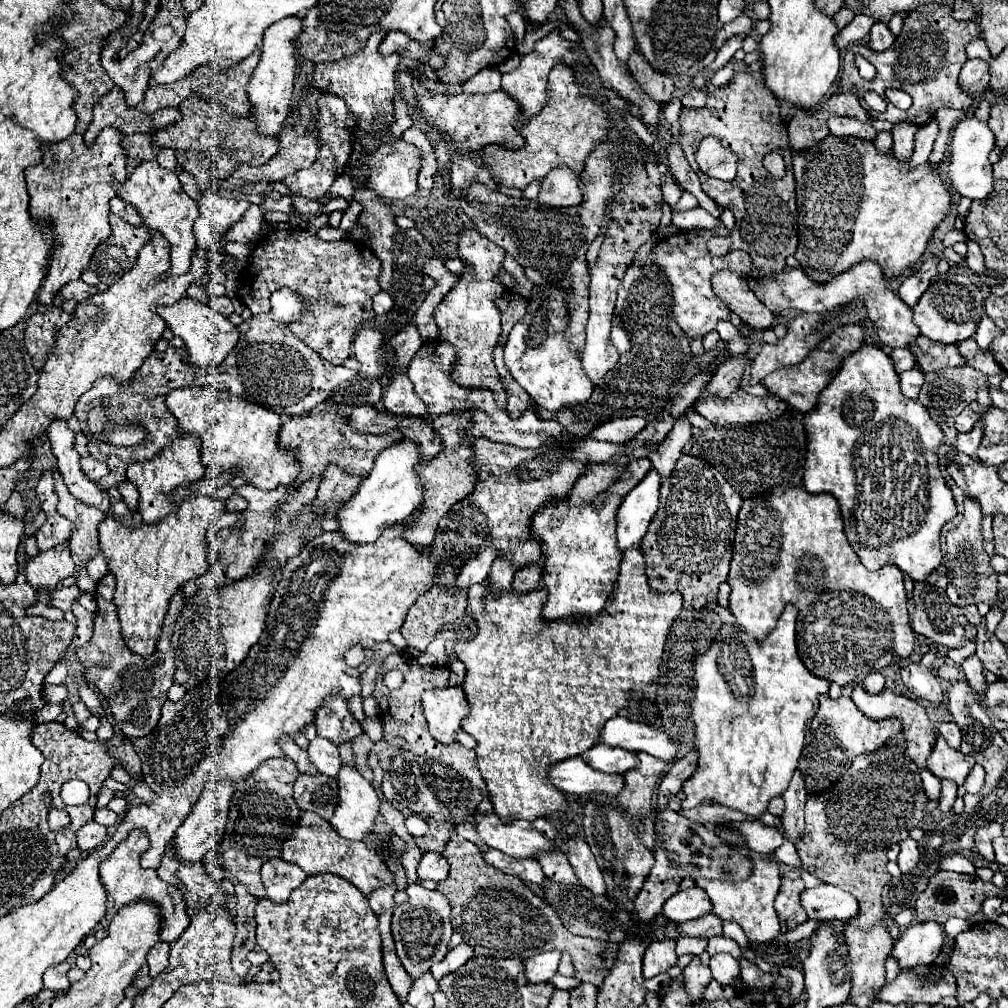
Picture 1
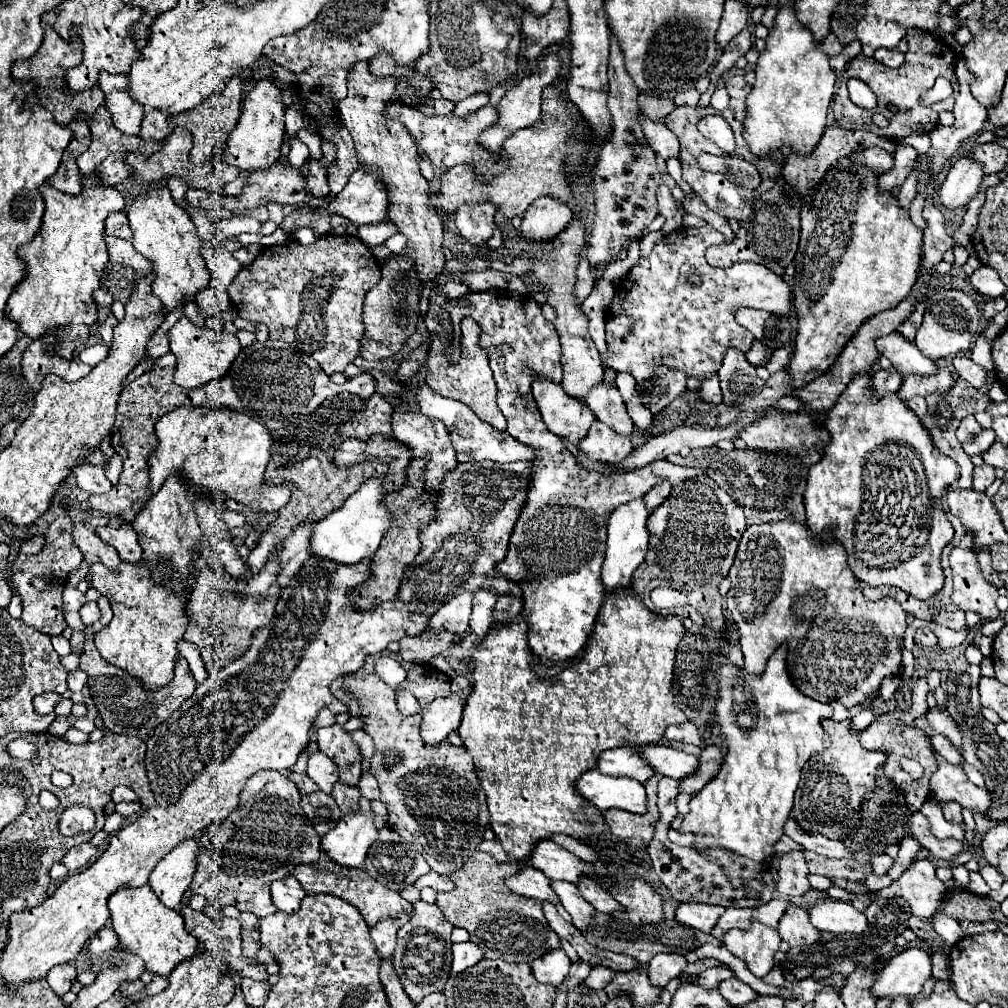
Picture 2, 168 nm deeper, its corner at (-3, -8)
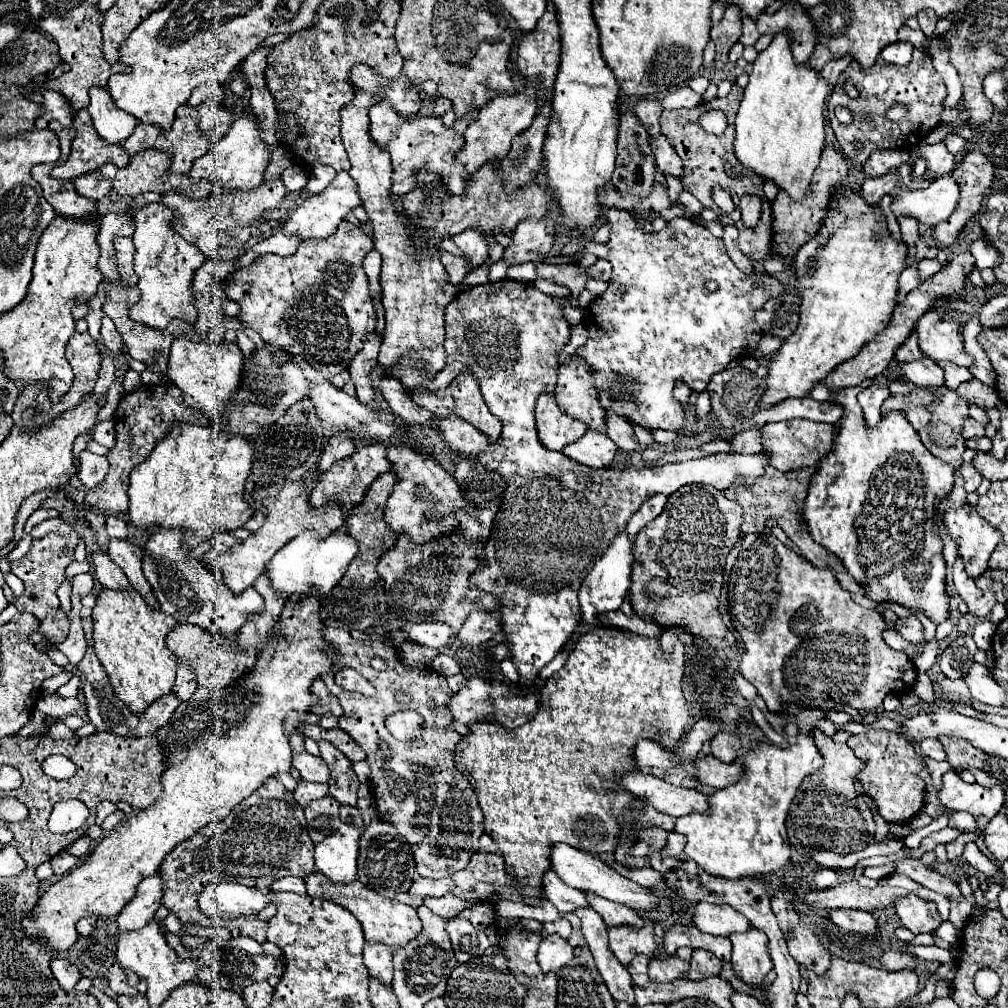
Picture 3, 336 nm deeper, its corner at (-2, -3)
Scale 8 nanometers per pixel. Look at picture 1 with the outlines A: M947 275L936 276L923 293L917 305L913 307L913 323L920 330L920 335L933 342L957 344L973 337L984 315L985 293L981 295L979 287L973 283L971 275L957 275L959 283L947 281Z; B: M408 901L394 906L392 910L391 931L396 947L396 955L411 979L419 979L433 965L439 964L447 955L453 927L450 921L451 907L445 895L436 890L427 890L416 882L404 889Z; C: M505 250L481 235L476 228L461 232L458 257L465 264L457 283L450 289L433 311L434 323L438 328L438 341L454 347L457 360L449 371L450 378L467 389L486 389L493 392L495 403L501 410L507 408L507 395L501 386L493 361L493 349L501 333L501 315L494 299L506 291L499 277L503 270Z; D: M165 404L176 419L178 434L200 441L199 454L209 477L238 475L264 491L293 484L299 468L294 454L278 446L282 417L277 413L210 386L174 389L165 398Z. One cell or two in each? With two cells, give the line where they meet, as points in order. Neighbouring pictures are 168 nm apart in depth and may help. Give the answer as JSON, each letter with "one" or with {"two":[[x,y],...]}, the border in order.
{"A":"one","B":"one","C":"one","D":"one"}

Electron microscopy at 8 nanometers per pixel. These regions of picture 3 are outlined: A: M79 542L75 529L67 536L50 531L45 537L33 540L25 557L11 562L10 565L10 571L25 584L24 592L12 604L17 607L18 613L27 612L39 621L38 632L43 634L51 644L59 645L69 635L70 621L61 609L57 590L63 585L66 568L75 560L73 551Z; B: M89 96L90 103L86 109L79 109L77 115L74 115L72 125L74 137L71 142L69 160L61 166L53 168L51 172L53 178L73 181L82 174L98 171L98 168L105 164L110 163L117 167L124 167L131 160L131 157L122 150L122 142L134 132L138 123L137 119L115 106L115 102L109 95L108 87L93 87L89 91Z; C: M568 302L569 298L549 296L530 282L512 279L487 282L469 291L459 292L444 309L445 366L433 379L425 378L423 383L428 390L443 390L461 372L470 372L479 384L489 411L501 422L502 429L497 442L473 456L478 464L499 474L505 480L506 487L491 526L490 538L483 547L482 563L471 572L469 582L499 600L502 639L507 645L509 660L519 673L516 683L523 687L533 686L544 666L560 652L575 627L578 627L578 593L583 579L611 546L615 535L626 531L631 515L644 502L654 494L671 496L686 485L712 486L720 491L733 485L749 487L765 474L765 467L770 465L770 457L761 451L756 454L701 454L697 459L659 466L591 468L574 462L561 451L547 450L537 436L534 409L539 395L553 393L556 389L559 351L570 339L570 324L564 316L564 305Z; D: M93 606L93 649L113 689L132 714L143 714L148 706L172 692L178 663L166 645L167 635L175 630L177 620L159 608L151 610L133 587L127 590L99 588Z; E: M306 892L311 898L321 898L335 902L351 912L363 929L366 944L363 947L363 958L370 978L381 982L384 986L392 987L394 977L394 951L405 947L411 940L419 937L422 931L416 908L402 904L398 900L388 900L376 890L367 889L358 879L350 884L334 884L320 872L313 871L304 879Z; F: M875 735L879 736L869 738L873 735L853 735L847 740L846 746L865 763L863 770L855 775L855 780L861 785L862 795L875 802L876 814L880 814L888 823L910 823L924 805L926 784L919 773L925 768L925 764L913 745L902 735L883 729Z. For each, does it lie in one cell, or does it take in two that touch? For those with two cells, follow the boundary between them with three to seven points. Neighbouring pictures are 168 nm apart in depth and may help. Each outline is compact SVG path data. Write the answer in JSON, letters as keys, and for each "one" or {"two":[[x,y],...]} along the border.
{"A":"one","B":{"two":[[86,108],[96,133],[108,143],[121,145]]},"C":"one","D":"one","E":{"two":[[366,943],[384,943],[393,951]]},"F":"one"}

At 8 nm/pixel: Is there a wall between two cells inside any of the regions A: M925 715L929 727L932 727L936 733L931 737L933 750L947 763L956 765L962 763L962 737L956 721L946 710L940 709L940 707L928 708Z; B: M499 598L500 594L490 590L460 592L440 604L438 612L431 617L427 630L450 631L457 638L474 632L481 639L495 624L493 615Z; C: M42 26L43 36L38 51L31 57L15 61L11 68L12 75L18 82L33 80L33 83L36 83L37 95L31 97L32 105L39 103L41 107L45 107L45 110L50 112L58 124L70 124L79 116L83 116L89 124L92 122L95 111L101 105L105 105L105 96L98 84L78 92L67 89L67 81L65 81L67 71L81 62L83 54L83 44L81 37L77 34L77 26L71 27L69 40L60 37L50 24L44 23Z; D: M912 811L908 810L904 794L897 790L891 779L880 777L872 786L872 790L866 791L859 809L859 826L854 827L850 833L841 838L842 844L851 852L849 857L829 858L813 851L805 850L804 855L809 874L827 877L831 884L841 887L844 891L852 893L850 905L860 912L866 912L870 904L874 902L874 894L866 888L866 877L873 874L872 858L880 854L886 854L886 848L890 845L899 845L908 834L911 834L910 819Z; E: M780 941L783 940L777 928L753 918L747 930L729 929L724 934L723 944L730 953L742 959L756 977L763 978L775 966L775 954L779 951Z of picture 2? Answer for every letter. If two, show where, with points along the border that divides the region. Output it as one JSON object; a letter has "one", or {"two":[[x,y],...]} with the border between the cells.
{"A":{"two":[[936,734],[942,734],[960,750]]},"B":{"two":[[475,592],[468,621],[469,631]]},"C":"one","D":"one","E":"one"}

